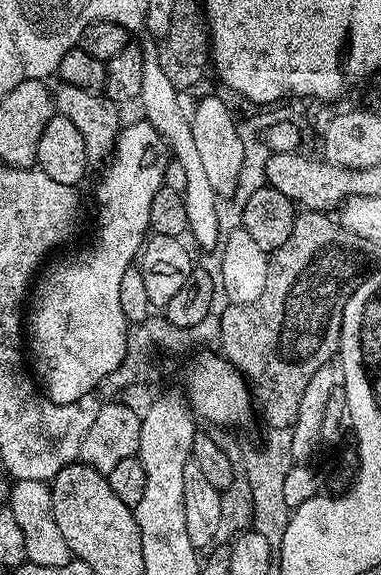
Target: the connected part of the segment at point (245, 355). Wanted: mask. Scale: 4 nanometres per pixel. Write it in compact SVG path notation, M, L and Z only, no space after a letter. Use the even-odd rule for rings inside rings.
M322 211L299 212L284 247L269 254L268 283L260 299L247 305L227 304L218 321L217 348L248 378L257 412L258 409L262 412L270 429L288 429L296 423L296 411L300 411L300 399L304 387L308 387L308 379L337 358L344 307L360 280L358 265L354 262L356 238L330 217L333 216Z

